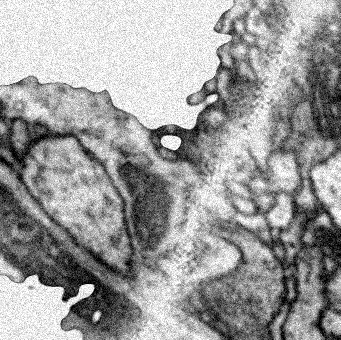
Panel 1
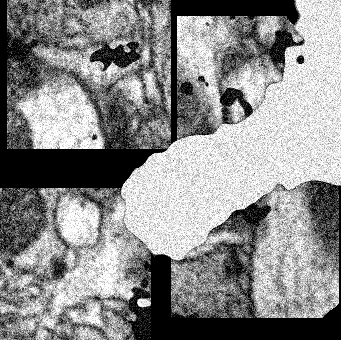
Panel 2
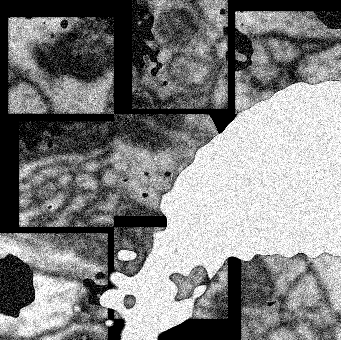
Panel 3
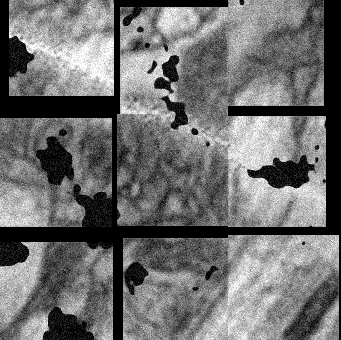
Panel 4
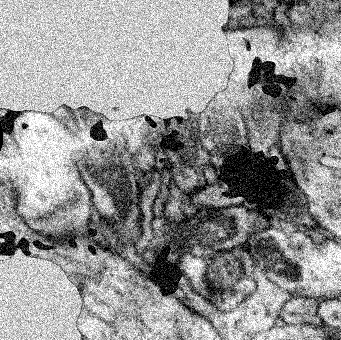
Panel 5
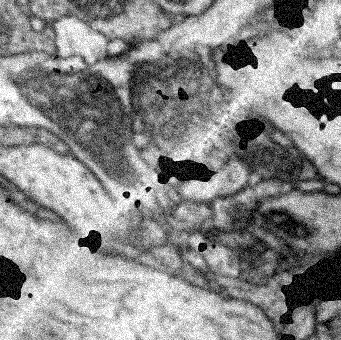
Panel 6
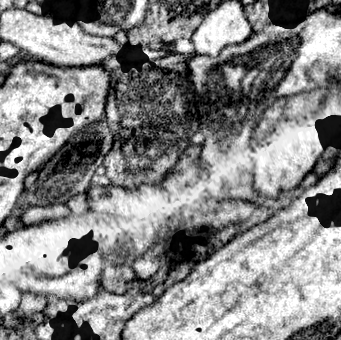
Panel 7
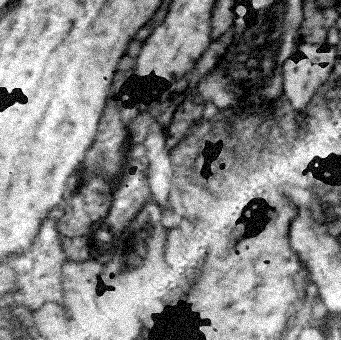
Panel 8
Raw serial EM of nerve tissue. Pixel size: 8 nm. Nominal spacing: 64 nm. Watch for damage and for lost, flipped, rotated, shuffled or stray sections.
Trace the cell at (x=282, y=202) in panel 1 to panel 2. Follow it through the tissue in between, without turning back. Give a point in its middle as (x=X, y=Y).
(x=131, y=85)

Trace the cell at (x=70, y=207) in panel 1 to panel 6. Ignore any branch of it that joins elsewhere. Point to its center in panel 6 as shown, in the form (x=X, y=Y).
(x=60, y=183)

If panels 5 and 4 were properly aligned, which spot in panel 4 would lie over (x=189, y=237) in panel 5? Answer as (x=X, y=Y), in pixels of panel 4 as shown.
(x=180, y=255)

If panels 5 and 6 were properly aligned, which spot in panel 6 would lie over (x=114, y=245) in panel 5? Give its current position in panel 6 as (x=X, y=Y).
(x=139, y=257)

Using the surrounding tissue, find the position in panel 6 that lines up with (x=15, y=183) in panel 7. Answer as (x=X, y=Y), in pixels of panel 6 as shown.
(x=305, y=145)

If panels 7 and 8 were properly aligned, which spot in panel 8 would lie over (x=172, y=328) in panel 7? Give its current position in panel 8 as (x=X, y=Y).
(x=20, y=207)

